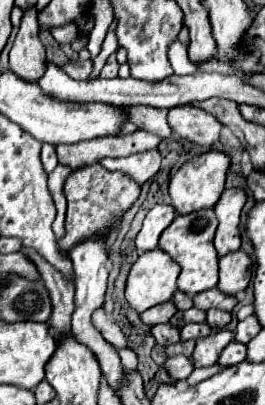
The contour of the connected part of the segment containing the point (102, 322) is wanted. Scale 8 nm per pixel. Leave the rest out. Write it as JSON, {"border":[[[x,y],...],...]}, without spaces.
{"border":[[[97,309],[97,313],[93,313],[93,323],[97,325],[97,329],[105,337],[105,341],[109,341],[111,345],[115,345],[117,349],[129,349],[131,347],[129,341],[127,341],[127,337],[117,327],[117,323],[113,319],[109,319],[103,309]]]}

